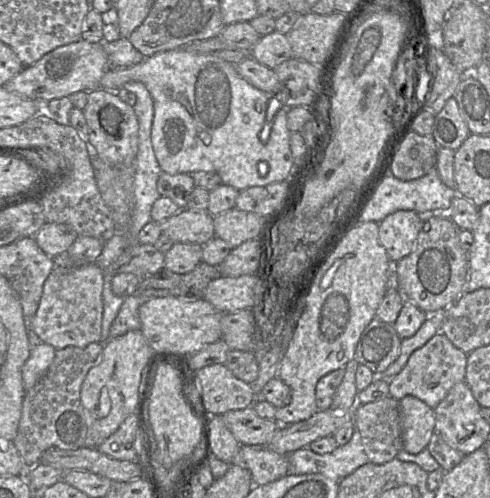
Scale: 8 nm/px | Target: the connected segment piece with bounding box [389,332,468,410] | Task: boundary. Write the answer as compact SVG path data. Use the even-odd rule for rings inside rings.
M436 333L425 345L414 351L403 369L389 380L389 396L398 401L405 396L414 396L434 410L454 385L465 381L467 356L468 354L458 349L445 334Z

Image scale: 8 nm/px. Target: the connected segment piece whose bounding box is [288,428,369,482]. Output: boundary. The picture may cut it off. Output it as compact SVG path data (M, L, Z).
M354 428L351 440L333 452L317 454L309 447L288 455L289 475L322 474L339 482L369 462L362 445L360 432Z

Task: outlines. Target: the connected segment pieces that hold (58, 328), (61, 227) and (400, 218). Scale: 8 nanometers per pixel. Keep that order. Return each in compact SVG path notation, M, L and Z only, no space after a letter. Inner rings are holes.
M96 263L78 266L54 266L43 285L38 309L32 319L32 330L39 338L55 349L67 346L86 347L92 342L100 342L102 330L103 300L102 290L104 270Z
M46 222L34 236L40 249L50 257L67 251L78 237L69 225L53 222Z
M413 210L395 211L379 222L380 243L393 263L411 253L422 226L422 215Z

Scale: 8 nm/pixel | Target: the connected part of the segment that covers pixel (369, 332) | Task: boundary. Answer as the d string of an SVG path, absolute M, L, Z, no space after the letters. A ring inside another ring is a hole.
M374 317L360 336L354 359L380 376L398 358L401 342L394 324Z

